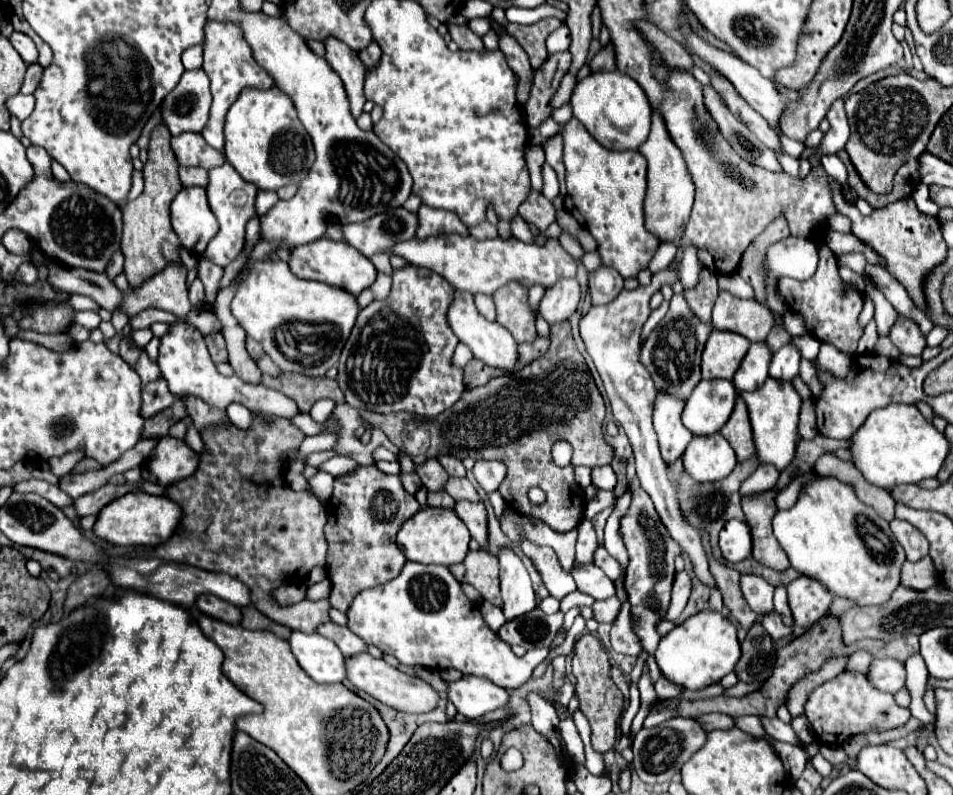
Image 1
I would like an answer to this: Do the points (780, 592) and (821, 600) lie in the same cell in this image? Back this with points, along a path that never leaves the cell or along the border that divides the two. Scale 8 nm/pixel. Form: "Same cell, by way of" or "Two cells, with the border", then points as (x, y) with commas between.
Two cells, with the border (786, 586), (788, 604), (794, 619), (794, 626)

